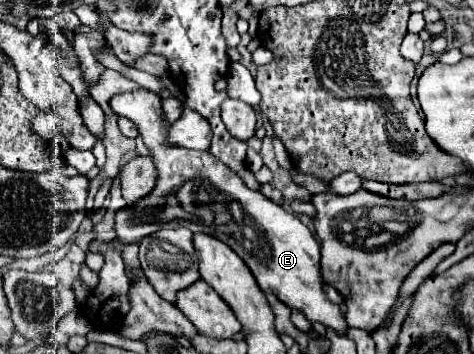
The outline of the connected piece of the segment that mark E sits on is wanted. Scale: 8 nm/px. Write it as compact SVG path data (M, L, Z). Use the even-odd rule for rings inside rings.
M135 90L135 92L123 92L123 94L115 94L111 100L109 100L109 106L111 106L111 110L117 114L117 116L125 116L125 118L129 118L131 122L135 122L137 124L137 128L139 128L139 134L143 136L143 140L145 140L145 144L151 148L151 156L153 156L153 162L155 166L157 166L157 174L159 174L159 178L157 178L157 186L155 186L155 190L147 196L147 198L143 198L137 206L133 206L133 208L125 208L125 210L119 210L117 212L117 216L115 216L115 232L117 232L117 238L119 238L119 242L121 244L127 244L127 242L139 242L143 236L147 236L147 234L151 234L151 232L157 232L157 230L161 230L161 228L179 228L179 226L187 226L191 232L205 232L205 234L211 234L211 236L215 236L215 238L219 238L219 240L223 240L225 244L229 244L243 260L245 260L245 264L249 266L249 270L253 272L253 276L255 276L255 280L257 280L257 284L259 284L259 288L263 290L263 292L271 292L271 294L275 294L285 306L291 306L291 308L295 308L295 310L299 310L299 312L303 312L305 314L305 318L309 320L309 322L319 322L319 324L323 324L325 328L331 328L331 330L335 330L339 336L345 336L347 334L347 330L349 330L349 326L347 326L347 320L345 320L345 314L341 312L341 308L337 306L337 304L331 304L329 302L329 298L325 296L325 292L323 292L323 278L321 278L321 254L319 254L319 242L315 240L315 236L311 234L311 230L297 218L297 216L293 216L293 214L289 214L285 208L281 208L281 206L277 206L273 200L269 200L269 198L265 198L261 192L255 192L255 190L251 190L251 188L247 188L245 186L245 182L233 172L233 170L229 170L227 166L223 166L223 162L219 162L215 156L211 156L209 152L197 152L197 150L187 150L187 148L173 148L173 146L165 146L165 138L167 138L167 130L169 130L169 122L165 120L165 116L163 116L163 110L161 110L161 98L157 96L157 94L153 94L153 92L149 92L149 90ZM199 178L199 190L207 190L207 194L203 194L201 192L201 198L197 200L197 204L191 204L191 210L189 210L189 214L187 212L179 212L179 216L171 216L171 218L165 218L163 214L165 214L165 208L169 206L169 196L175 196L179 190L181 190L181 186L185 184L185 182L195 182Z

